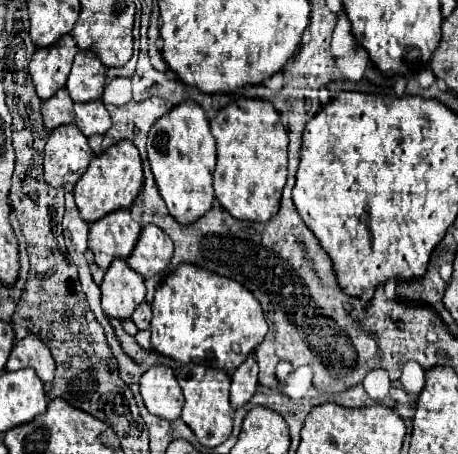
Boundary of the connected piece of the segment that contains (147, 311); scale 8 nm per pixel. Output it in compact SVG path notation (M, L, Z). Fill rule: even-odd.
M140 303L138 309L132 313L132 321L136 323L138 329L148 329L150 327L150 319L152 319L152 307L150 303Z

